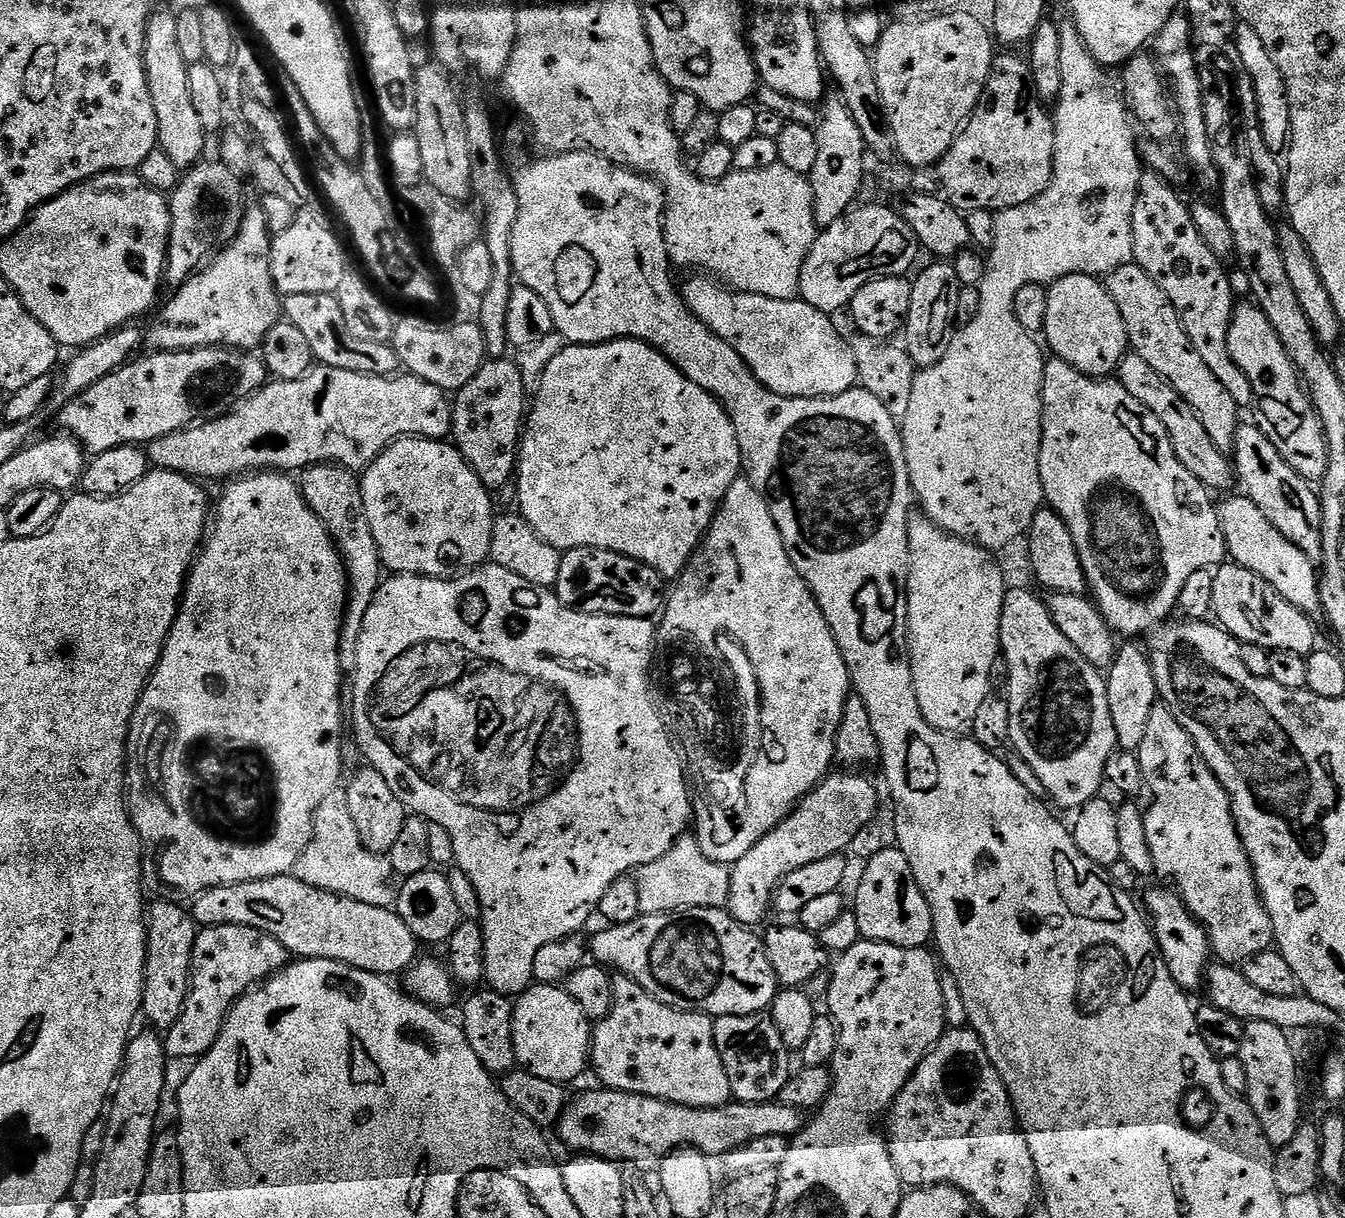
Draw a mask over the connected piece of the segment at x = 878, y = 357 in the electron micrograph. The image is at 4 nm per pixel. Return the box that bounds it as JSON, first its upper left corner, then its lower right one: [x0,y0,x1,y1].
[829,304,918,420]

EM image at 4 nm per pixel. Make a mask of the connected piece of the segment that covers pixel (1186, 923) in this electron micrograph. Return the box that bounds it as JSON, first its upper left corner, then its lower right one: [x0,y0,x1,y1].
[1146,888,1210,990]

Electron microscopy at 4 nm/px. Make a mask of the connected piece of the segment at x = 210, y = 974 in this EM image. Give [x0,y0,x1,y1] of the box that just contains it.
[163,924,290,1062]

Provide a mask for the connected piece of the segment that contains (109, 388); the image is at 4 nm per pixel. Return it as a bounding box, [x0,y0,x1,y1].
[58,348,270,456]

